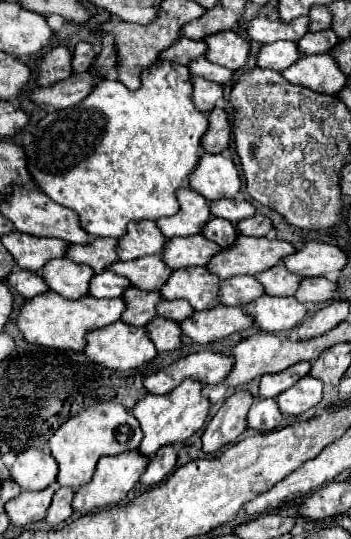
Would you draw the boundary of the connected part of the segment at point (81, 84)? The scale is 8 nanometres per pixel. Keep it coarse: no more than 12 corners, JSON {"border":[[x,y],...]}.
{"border":[[87,73],[51,87],[35,87],[29,99],[55,109],[75,107],[95,85]]}

